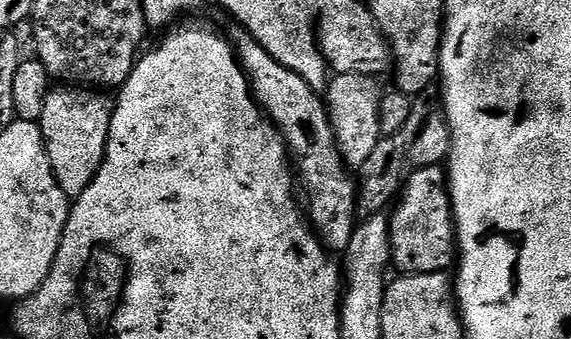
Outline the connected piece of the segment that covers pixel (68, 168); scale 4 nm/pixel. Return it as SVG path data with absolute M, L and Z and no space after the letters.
M59 84L48 93L47 99L45 100L45 108L41 112L41 116L39 117L39 131L43 133L43 139L45 140L45 148L47 149L47 155L49 156L49 160L51 161L51 167L53 168L53 172L57 176L57 184L61 184L61 188L66 192L68 199L74 200L78 198L81 192L85 192L85 188L89 188L89 184L92 180L97 176L97 172L101 168L101 164L103 163L103 157L105 156L105 152L107 151L107 141L109 140L109 128L111 127L111 116L113 113L113 102L109 97L106 98L106 93L100 92L95 88L88 88L85 86L81 86L78 84Z

